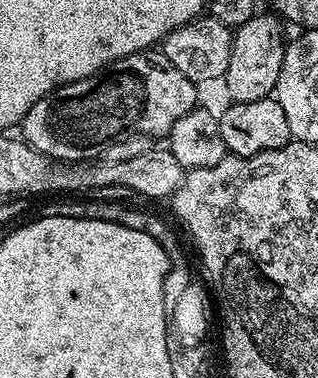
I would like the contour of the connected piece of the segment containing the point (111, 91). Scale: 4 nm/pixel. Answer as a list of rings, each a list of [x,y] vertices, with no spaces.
[[[154,48],[143,50],[141,54],[116,60],[99,74],[69,82],[67,86],[59,86],[39,102],[34,102],[20,120],[20,138],[48,158],[67,164],[86,164],[97,159],[112,142],[135,136],[157,140],[161,134],[162,137],[169,135],[172,124],[176,124],[180,116],[192,112],[199,105],[198,92],[199,87],[188,80],[163,53]]]

